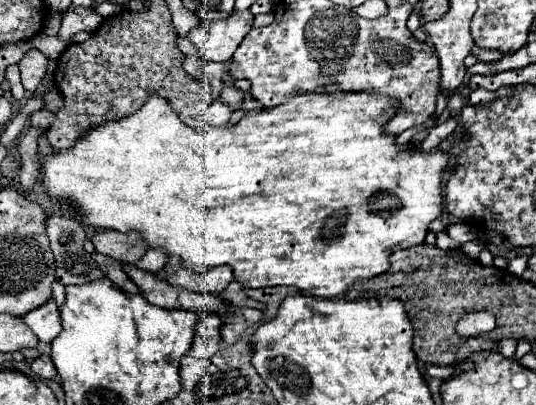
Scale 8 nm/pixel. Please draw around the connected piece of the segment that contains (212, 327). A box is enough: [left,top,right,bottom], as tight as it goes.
[190,311,222,359]

